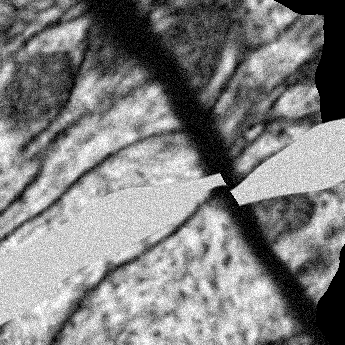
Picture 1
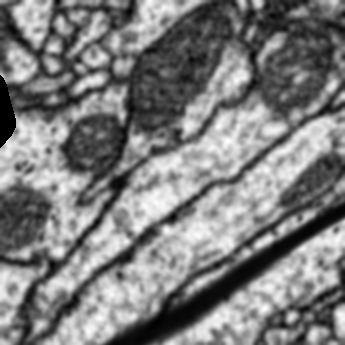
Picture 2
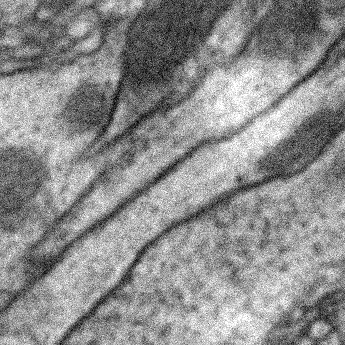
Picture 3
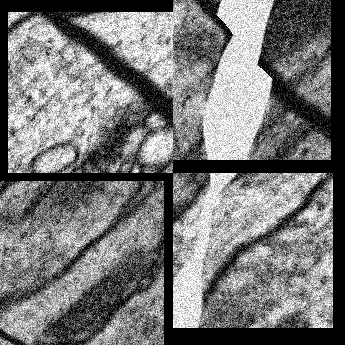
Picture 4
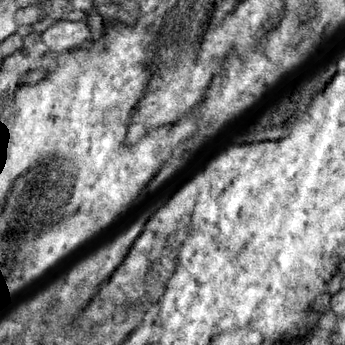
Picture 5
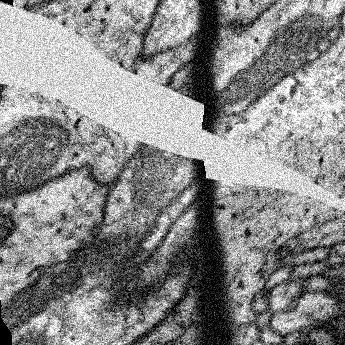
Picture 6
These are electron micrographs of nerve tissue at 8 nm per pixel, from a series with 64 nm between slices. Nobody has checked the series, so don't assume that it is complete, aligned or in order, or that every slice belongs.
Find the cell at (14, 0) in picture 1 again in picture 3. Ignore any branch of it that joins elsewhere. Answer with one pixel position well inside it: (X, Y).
(33, 31)

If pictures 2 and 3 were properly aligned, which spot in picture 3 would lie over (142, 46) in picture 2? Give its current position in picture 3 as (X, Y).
(134, 12)

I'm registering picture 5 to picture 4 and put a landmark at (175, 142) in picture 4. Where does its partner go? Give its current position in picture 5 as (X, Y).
(80, 223)

